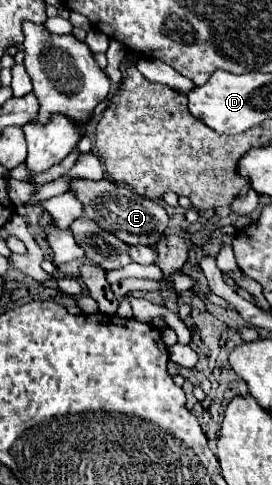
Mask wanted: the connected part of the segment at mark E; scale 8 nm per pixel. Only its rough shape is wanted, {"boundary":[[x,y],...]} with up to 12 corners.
{"boundary":[[73,178],[85,216],[127,244],[151,246],[167,226],[159,202],[127,186]]}

